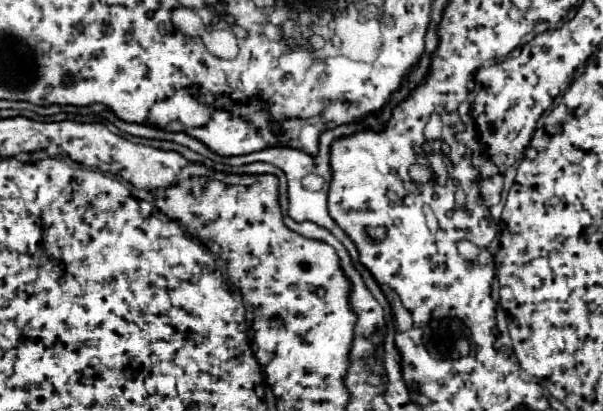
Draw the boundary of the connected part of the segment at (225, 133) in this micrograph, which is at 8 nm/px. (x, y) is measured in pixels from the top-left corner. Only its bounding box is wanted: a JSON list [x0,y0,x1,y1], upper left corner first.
[165,110,265,156]

